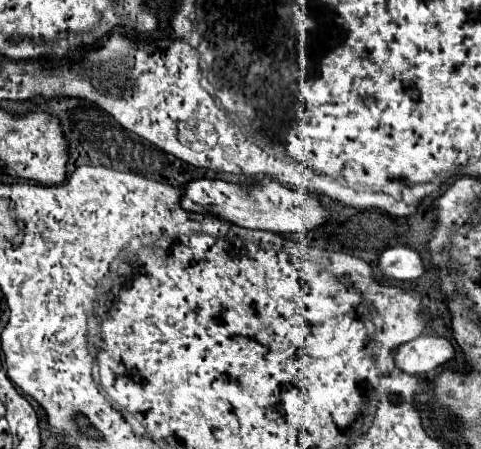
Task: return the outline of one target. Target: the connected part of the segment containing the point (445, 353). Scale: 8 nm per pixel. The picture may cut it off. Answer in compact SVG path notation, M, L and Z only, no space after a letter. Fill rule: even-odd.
M421 335L413 341L395 347L391 355L399 369L411 375L419 375L453 359L453 345L443 337Z

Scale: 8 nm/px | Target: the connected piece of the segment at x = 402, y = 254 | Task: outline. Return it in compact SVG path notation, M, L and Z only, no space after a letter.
M403 245L385 249L377 257L377 267L379 267L381 275L385 275L387 279L397 279L397 281L417 279L425 271L419 253L411 247L403 247Z

